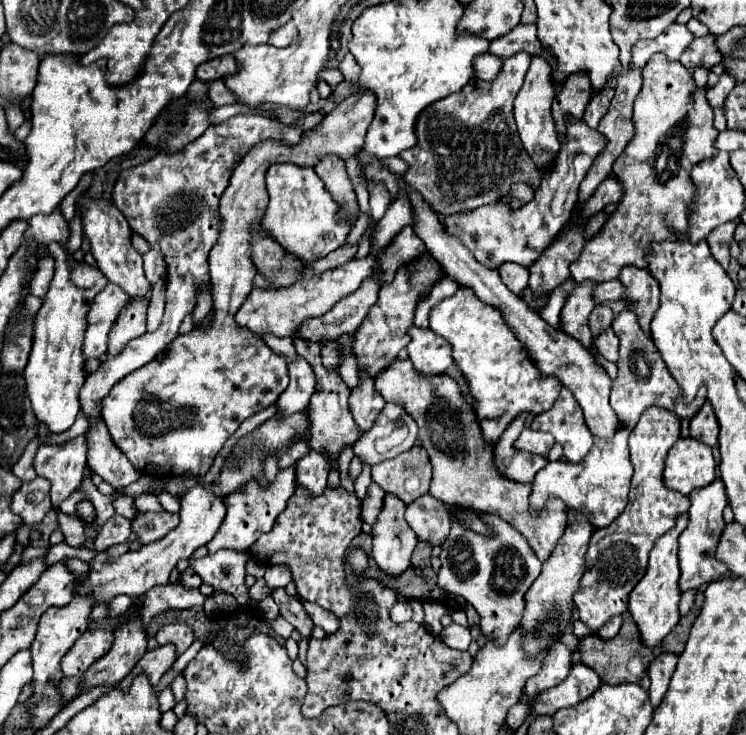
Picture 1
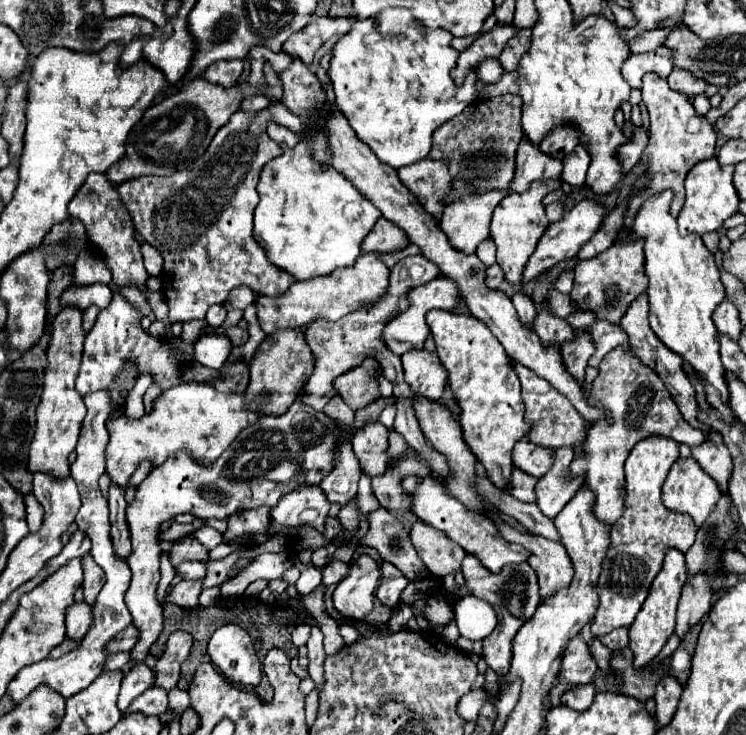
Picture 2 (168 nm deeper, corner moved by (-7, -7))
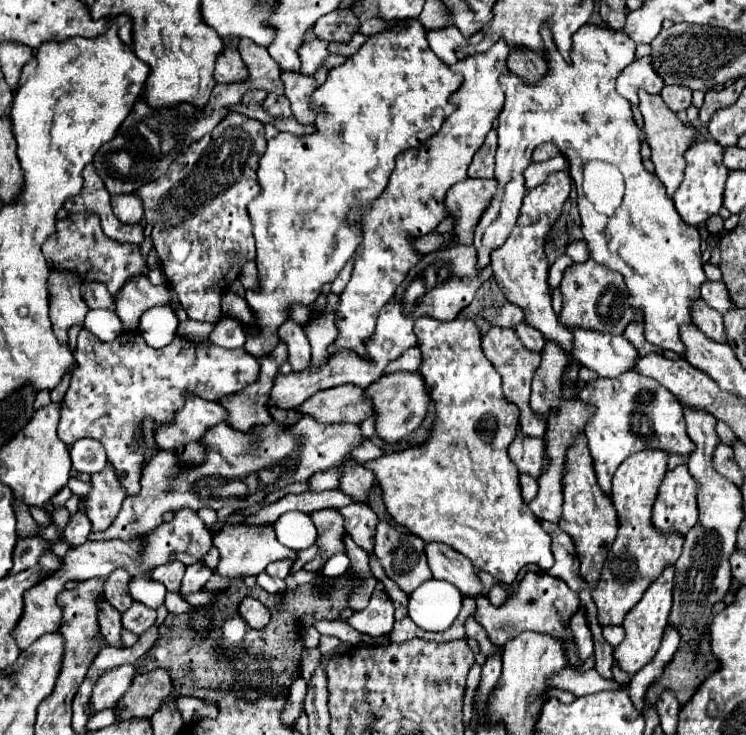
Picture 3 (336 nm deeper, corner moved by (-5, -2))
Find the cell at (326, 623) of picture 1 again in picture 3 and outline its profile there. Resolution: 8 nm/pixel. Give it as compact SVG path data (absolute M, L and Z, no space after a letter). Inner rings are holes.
M376 579L376 587L372 591L370 603L364 611L356 613L354 619L346 619L350 627L354 627L360 633L366 633L370 637L378 637L392 631L394 623L394 601L390 599L384 583Z

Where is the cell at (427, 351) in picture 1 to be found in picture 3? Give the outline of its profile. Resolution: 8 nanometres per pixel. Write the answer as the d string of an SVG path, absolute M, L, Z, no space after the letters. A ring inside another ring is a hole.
M396 371L382 375L370 389L366 389L366 395L374 401L374 411L378 413L376 433L388 443L406 439L422 423L430 405L428 387L424 385L424 379L418 375L418 371Z

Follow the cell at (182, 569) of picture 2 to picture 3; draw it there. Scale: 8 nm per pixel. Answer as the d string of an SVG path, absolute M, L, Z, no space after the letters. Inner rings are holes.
M182 563L160 565L160 567L154 567L152 579L164 583L168 591L176 591L176 589L180 587L180 581L182 581L182 577L184 577L184 571L186 571L186 567L184 567Z

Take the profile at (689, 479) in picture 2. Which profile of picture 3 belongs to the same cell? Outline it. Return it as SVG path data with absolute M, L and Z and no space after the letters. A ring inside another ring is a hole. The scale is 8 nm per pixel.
M678 465L668 471L654 503L654 525L662 531L686 535L698 521L698 489L698 481L690 475L686 465Z

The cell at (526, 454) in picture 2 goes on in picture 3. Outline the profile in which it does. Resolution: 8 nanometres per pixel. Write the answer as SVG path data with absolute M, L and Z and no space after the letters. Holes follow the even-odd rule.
M516 435L516 439L508 447L508 455L518 467L520 473L526 473L530 477L538 477L542 473L542 467L546 463L544 455L544 439L534 439L526 435Z

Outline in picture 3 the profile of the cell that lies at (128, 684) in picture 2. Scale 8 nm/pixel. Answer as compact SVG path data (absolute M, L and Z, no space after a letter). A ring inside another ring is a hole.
M120 665L118 669L114 669L114 673L106 673L106 677L102 677L102 681L98 681L98 685L94 687L94 709L102 711L114 707L120 697L130 689L134 677L134 665Z

